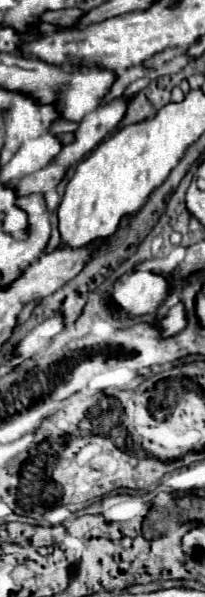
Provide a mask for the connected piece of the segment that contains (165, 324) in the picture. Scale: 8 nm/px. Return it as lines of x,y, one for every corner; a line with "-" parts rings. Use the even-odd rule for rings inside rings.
178,302
178,304
170,306
166,316
160,318
160,322
158,322
158,328
160,328
162,336
176,336
186,326
188,326
188,316
186,316
184,302

